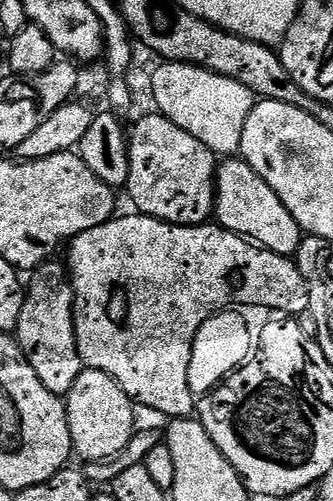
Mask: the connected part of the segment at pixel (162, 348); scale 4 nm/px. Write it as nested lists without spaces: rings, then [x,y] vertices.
[[[138,211],[132,212],[132,214],[132,217],[116,216],[110,221],[101,223],[101,227],[93,227],[81,235],[72,237],[69,242],[71,250],[67,253],[65,265],[75,287],[75,338],[77,339],[77,347],[86,368],[108,373],[122,387],[125,395],[131,397],[132,401],[164,412],[169,419],[187,419],[197,409],[197,397],[191,393],[189,387],[189,363],[194,339],[200,331],[201,325],[220,312],[228,303],[256,301],[262,305],[280,305],[288,311],[295,311],[299,314],[309,308],[311,293],[307,290],[307,281],[303,278],[303,272],[299,270],[298,264],[292,258],[271,253],[269,250],[248,241],[246,237],[240,237],[238,233],[230,233],[229,230],[220,227],[218,224],[170,225],[167,221],[158,221],[155,217],[145,217]]]

